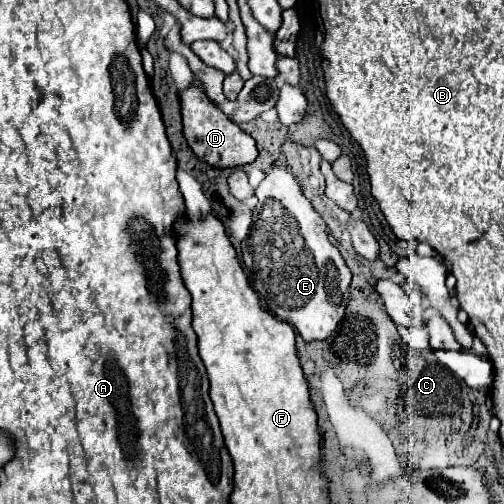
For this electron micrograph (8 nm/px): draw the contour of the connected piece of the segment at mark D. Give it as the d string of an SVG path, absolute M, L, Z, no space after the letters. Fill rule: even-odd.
M194 80L188 88L180 90L178 96L184 120L184 138L188 140L188 146L200 160L216 168L234 168L244 166L258 156L254 138L248 136L238 124L228 120L228 116L204 96L204 88L200 88L198 80Z

